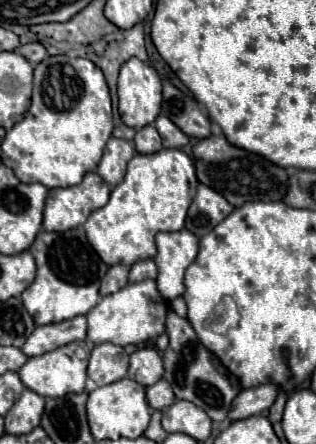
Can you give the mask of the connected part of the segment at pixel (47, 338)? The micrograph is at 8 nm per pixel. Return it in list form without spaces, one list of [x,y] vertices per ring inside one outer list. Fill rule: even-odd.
[[[77,316],[65,322],[57,322],[57,324],[37,326],[21,350],[25,356],[31,358],[31,356],[45,354],[49,350],[55,350],[59,346],[77,342],[77,340],[87,340],[85,316]]]

